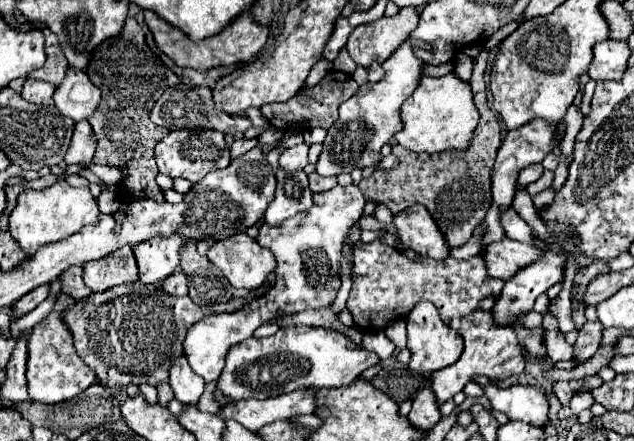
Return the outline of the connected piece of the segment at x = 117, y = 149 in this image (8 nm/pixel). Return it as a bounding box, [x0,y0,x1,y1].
[87,18,181,204]

